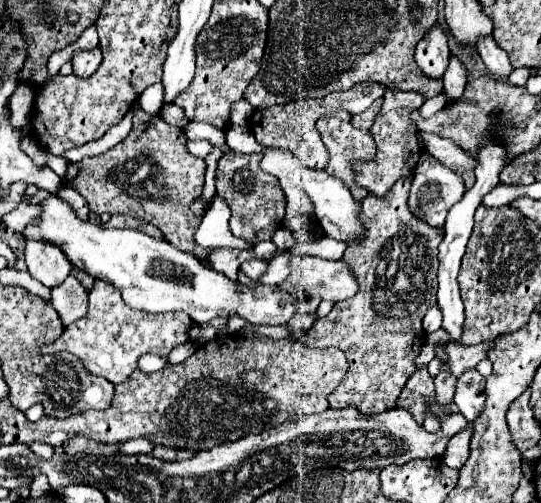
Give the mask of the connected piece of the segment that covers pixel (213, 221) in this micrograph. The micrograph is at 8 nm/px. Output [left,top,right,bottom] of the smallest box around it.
[194,195,252,249]

